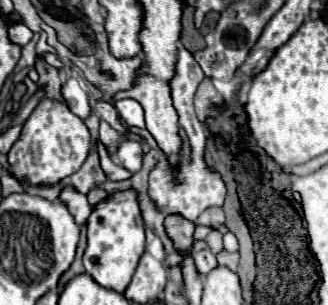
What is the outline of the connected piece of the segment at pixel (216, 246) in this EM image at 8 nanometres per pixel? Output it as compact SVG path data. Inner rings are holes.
M212 228L212 232L204 238L204 242L206 242L206 246L208 246L208 250L212 252L212 254L220 254L222 252L222 234L216 230L216 228Z

